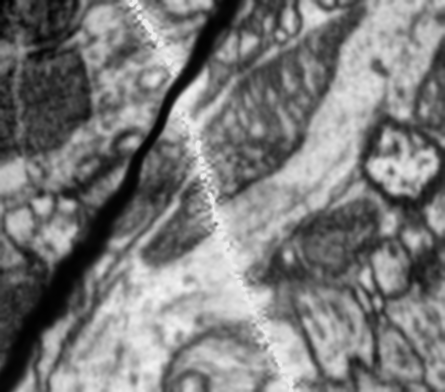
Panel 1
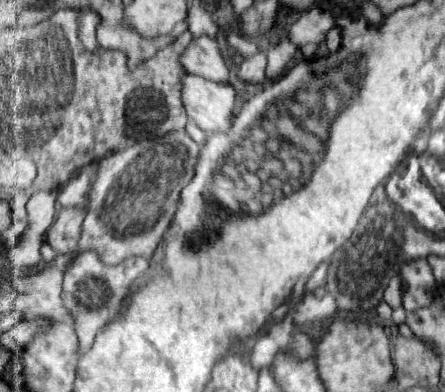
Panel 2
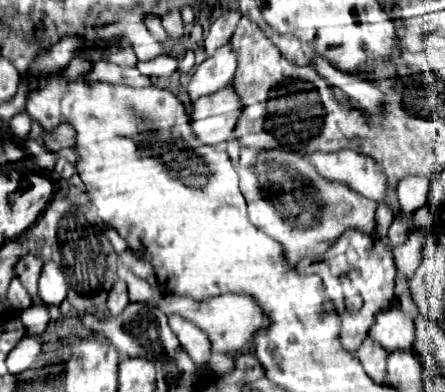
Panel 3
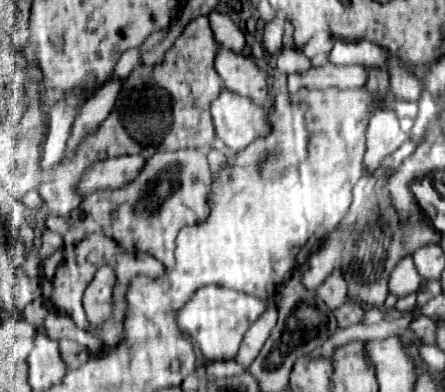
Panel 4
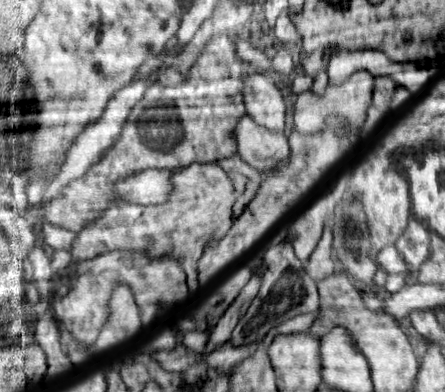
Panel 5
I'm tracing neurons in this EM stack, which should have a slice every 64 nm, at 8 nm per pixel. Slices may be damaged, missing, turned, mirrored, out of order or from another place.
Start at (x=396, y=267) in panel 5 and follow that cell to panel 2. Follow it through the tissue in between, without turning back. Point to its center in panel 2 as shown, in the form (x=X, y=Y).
(x=393, y=295)

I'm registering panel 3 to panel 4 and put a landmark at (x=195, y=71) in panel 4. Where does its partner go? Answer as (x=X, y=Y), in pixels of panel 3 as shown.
(x=246, y=71)

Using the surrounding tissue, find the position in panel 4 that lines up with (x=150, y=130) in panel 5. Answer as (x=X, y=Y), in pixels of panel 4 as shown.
(x=139, y=116)

